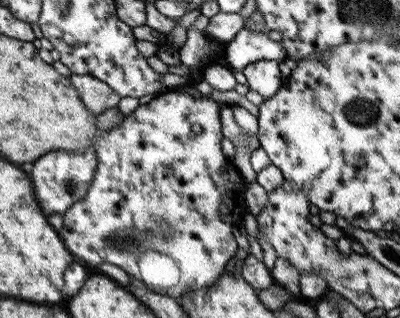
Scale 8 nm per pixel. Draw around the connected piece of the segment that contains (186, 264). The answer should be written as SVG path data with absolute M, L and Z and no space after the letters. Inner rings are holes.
M178 89L165 90L158 93L145 105L139 105L133 112L127 115L117 127L105 131L99 129L93 138L98 165L95 176L87 194L81 201L71 205L71 208L63 215L63 230L59 230L61 238L65 240L65 246L75 254L77 258L84 260L87 266L99 266L102 262L115 264L123 268L129 276L138 278L153 292L166 297L179 298L187 291L210 287L215 284L220 276L223 276L225 266L235 259L239 246L233 237L233 226L241 225L245 214L249 213L245 205L245 178L236 168L234 161L227 159L221 150L221 140L224 136L220 123L221 104L213 99L197 99L188 93L181 93Z

